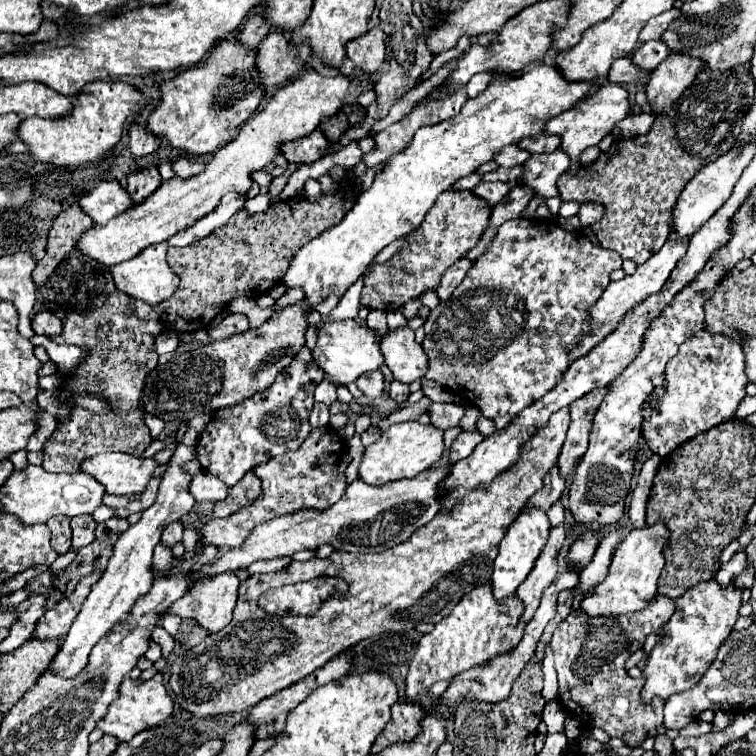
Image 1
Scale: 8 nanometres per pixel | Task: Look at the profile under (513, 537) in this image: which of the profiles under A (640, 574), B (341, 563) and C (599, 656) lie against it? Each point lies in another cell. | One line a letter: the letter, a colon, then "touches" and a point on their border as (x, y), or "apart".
A: apart
B: touches (502, 541)
C: apart

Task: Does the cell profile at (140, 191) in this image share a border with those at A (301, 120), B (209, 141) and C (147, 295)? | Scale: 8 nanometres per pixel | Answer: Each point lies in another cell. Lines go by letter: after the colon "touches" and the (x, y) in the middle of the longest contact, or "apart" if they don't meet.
A: touches (149, 195)
B: apart
C: apart

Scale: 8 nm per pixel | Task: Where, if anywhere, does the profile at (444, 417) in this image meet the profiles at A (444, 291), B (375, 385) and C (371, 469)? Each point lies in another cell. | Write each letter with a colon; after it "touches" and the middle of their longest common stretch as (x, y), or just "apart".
A: apart
B: apart
C: touches (437, 427)

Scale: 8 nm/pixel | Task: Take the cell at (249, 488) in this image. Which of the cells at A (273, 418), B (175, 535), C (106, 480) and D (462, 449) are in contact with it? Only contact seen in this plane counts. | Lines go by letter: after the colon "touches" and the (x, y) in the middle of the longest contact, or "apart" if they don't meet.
A: touches (241, 478)
B: apart
C: apart
D: apart

